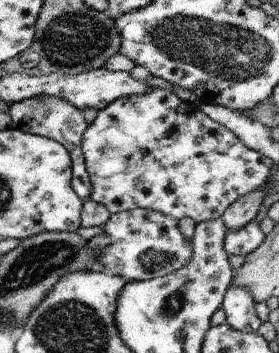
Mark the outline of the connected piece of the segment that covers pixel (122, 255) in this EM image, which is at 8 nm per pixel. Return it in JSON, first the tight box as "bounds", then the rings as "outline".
{"bounds":[87,208,193,283],"outline":[[[137,208],[121,211],[117,214],[113,213],[110,214],[107,222],[100,227],[100,233],[87,240],[87,246],[97,254],[95,268],[105,274],[119,276],[126,283],[171,274],[171,272],[183,268],[185,263],[189,262],[189,258],[193,256],[192,243],[187,242],[183,238],[183,234],[179,232],[178,221],[161,214],[161,212],[155,212],[155,210]]]}

